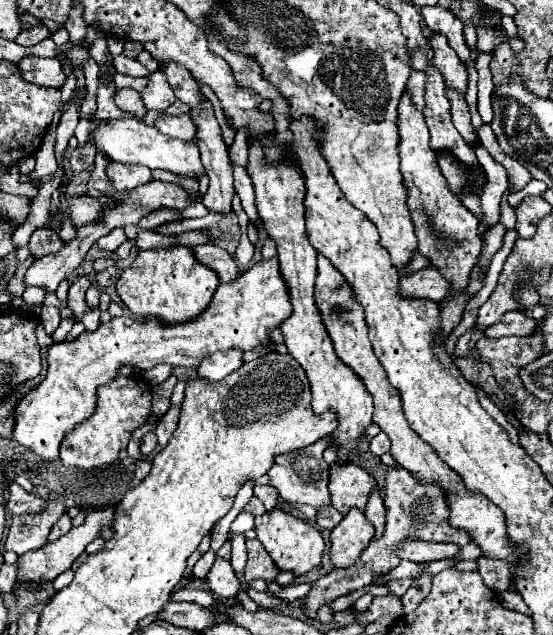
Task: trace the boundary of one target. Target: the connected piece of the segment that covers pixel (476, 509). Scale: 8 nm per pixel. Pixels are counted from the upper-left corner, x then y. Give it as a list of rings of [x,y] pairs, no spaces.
[[[318,254],[318,280],[316,280],[316,304],[320,308],[322,320],[326,324],[326,330],[334,342],[334,350],[338,354],[338,358],[342,362],[346,362],[366,384],[368,392],[374,398],[374,416],[372,420],[382,428],[382,432],[388,434],[390,442],[392,442],[392,458],[406,468],[420,484],[438,484],[444,492],[446,492],[446,500],[448,500],[448,508],[450,508],[450,516],[448,516],[448,524],[452,528],[460,528],[466,530],[472,538],[472,542],[476,542],[482,550],[482,556],[486,558],[494,558],[494,560],[502,560],[506,564],[510,564],[510,574],[512,574],[512,582],[510,582],[510,590],[516,590],[516,570],[518,570],[518,562],[524,558],[526,554],[526,544],[516,544],[510,546],[508,540],[508,532],[506,532],[506,520],[504,520],[504,512],[492,504],[486,496],[470,492],[462,478],[448,468],[448,464],[444,464],[438,454],[408,426],[406,418],[404,418],[404,410],[402,410],[402,398],[400,392],[388,382],[388,376],[382,368],[382,364],[378,362],[378,358],[374,356],[370,338],[368,338],[368,324],[362,316],[362,310],[358,308],[356,300],[352,298],[350,286],[346,284],[346,280],[342,280],[342,274],[332,268],[330,260],[326,260],[322,254]]]

